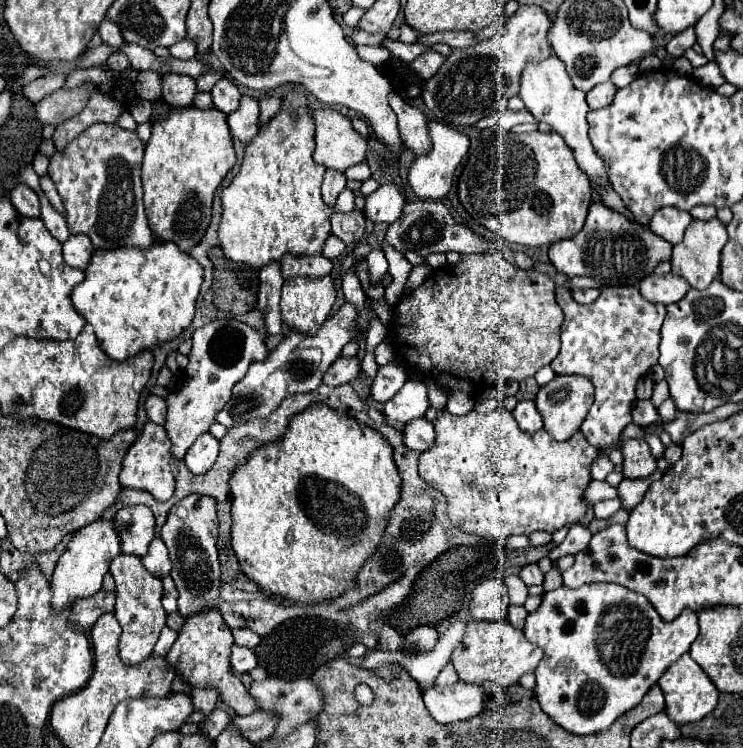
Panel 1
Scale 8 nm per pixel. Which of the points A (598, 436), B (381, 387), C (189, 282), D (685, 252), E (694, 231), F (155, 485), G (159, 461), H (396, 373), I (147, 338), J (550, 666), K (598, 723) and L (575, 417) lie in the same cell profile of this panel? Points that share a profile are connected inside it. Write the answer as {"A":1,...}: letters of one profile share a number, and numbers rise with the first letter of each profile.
{"A":1,"B":2,"C":3,"D":4,"E":4,"F":5,"G":5,"H":2,"I":3,"J":6,"K":6,"L":7}

